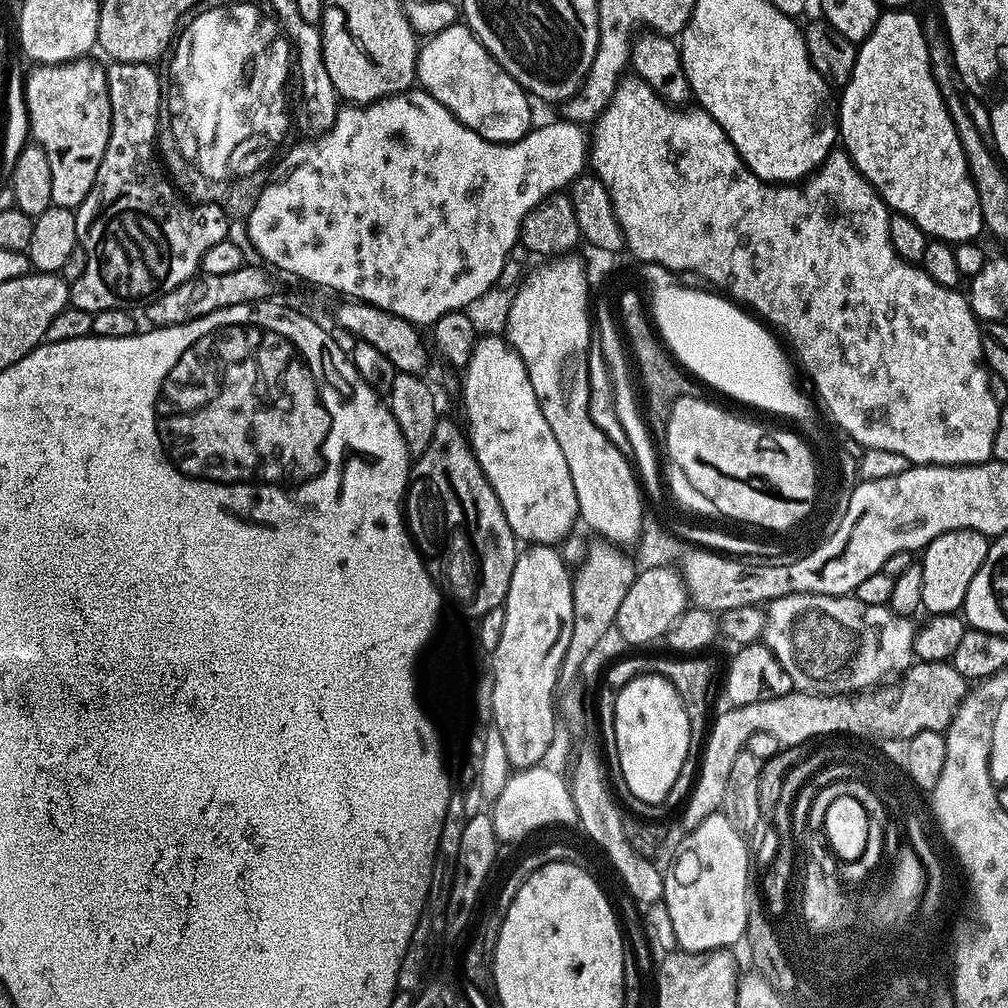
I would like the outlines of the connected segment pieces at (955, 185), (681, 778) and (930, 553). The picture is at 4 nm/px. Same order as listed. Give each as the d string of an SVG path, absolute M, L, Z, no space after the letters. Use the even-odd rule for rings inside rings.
M884 10L881 11L878 22L869 36L862 41L856 50L856 61L854 62L854 74L848 84L843 85L842 91L838 96L838 140L842 145L843 151L848 153L848 157L854 162L854 166L867 178L876 188L884 203L892 212L901 212L906 214L922 230L927 232L929 237L946 240L949 242L972 242L977 239L979 232L985 231L984 219L982 218L982 206L980 205L980 195L972 181L972 175L968 172L968 159L962 150L962 142L958 138L958 130L950 118L950 110L938 90L938 82L934 82L932 73L932 59L926 46L924 37L924 25L921 17L915 16L909 10Z
M700 654L691 658L673 658L668 656L632 656L625 655L614 664L608 665L603 673L603 683L608 683L612 690L619 690L626 687L635 676L661 676L666 678L678 690L678 694L684 703L686 714L690 718L690 746L686 754L686 762L682 762L682 770L678 774L678 779L674 781L674 786L670 786L670 794L667 803L683 805L689 798L693 784L696 781L697 769L701 761L701 745L705 743L706 733L710 727L710 715L708 716L708 691L712 688L712 664Z
M950 530L946 534L938 534L929 542L928 547L923 549L922 557L919 561L922 570L922 608L925 613L959 613L964 607L966 590L970 590L970 582L974 582L974 574L986 562L988 553L989 537L984 536L978 530Z

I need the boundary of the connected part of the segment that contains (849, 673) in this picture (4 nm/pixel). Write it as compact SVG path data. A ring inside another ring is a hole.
M795 592L767 601L762 643L782 662L795 691L843 696L879 685L887 672L900 674L912 667L912 623L887 606L866 606L854 594L815 596Z

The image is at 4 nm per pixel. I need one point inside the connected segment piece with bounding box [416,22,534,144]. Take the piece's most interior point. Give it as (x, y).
(453, 66)

